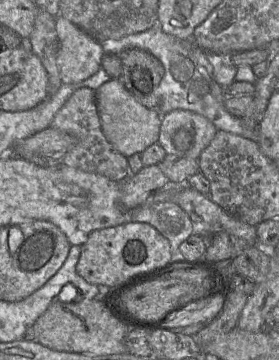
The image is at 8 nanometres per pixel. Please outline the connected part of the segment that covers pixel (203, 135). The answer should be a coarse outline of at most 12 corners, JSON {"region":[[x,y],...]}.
{"region":[[187,110],[162,114],[158,143],[198,160],[217,129]]}

